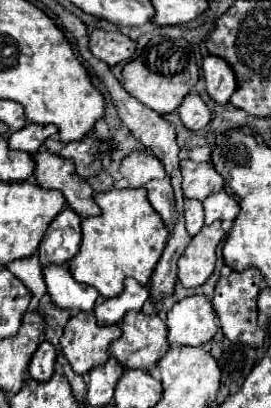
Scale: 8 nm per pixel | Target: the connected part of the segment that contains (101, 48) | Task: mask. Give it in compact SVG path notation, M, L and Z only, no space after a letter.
M95 29L89 35L89 49L97 59L101 59L109 67L113 67L113 65L117 65L121 61L131 59L131 55L135 51L135 41L131 41L121 31Z

